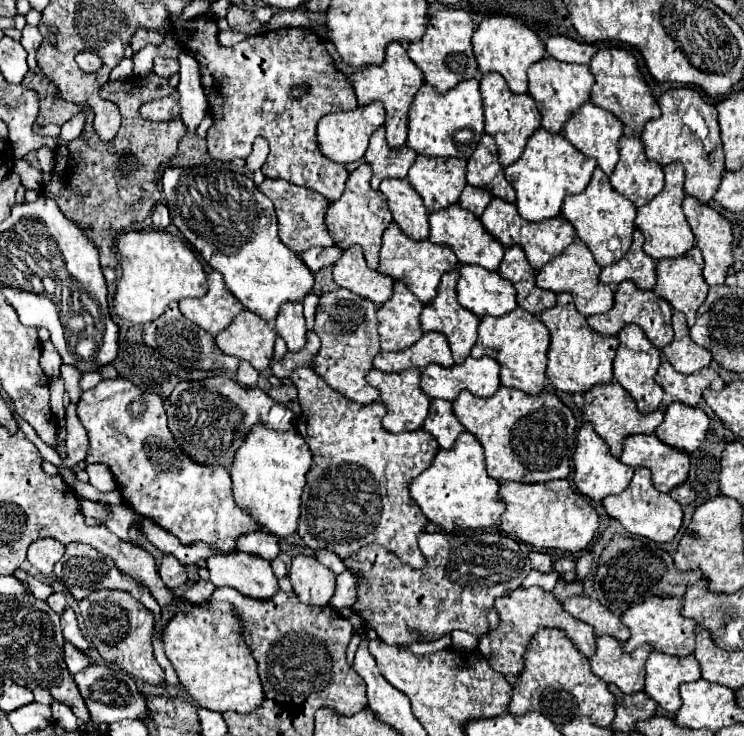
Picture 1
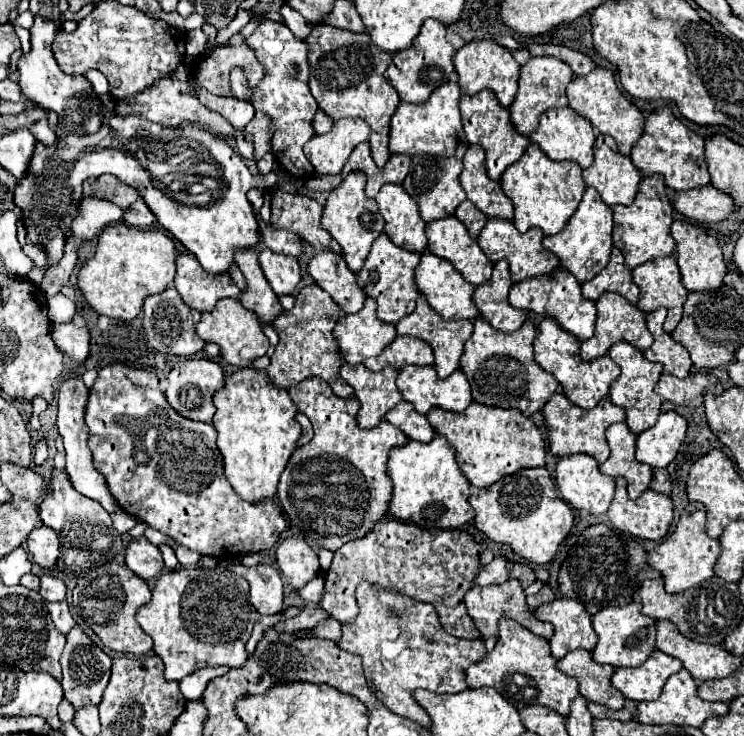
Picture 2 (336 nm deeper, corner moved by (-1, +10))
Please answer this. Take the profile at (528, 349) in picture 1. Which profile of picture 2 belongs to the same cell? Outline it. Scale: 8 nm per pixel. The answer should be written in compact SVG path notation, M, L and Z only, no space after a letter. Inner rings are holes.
M485 318L475 320L475 330L465 342L465 352L461 356L461 370L471 384L473 400L491 406L519 408L529 416L545 406L545 402L557 392L559 382L533 360L531 342L535 334L537 328L533 320L525 320L525 324L513 334L501 334L501 330L493 330Z

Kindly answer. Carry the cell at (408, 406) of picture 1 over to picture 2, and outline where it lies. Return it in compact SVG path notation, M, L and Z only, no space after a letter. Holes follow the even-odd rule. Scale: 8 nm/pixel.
M343 364L341 378L355 388L355 398L361 402L357 414L361 428L375 428L383 422L389 408L397 406L403 398L397 392L395 366L387 366L381 372L371 372L363 364Z

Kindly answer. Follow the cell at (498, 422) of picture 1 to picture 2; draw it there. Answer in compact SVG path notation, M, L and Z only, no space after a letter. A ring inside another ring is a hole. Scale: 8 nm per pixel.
M471 402L469 408L463 410L461 414L451 414L447 410L433 408L429 410L427 420L439 434L443 434L453 444L463 474L477 488L491 486L493 482L523 468L545 466L547 460L545 432L537 428L529 416L521 414L521 410Z

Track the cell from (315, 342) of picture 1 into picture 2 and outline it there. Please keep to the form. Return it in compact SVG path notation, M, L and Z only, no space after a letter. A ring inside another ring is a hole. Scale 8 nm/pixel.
M243 250L237 252L237 266L245 274L247 290L241 296L241 302L245 308L253 310L261 324L273 326L273 318L277 314L283 314L283 308L279 304L279 298L273 294L267 278L263 278L263 272L257 262L257 250Z

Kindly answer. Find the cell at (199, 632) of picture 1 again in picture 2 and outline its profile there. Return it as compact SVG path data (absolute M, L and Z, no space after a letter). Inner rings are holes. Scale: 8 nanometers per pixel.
M223 566L191 568L191 570L181 568L169 574L161 574L157 578L151 602L145 604L141 610L137 610L137 622L143 628L143 632L153 638L153 650L163 660L165 678L169 682L179 682L181 678L193 674L199 664L207 664L209 668L245 666L245 660L249 660L245 644L251 638L255 622L259 622L259 614L247 596L249 596L249 584L241 576L233 574Z

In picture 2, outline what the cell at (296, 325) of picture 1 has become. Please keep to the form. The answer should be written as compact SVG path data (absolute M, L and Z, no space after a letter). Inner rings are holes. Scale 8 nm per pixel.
M265 248L259 252L259 264L261 264L261 270L263 270L267 282L271 284L271 288L277 296L295 292L295 288L301 280L301 268L293 256L275 254Z

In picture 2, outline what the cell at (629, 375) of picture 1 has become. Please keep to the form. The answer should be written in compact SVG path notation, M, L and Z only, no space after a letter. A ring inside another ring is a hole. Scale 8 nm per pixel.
M617 342L609 348L609 356L613 358L613 362L621 368L619 378L613 382L609 398L613 404L623 406L627 410L627 426L633 434L641 434L643 430L651 428L657 422L657 416L661 412L661 398L655 392L655 384L663 372L661 364L653 364L649 362L641 350L637 350L635 346L631 346L629 342Z

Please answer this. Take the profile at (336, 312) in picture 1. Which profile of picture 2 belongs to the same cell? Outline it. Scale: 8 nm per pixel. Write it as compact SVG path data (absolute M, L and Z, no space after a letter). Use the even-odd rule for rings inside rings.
M317 284L301 288L301 292L297 294L295 308L289 312L283 312L279 316L279 320L275 322L275 330L279 334L279 344L275 348L275 354L271 356L271 364L267 368L267 374L275 386L287 390L289 386L295 386L297 382L301 382L309 376L319 376L331 384L331 388L337 396L353 398L353 388L347 386L347 382L343 382L343 380L335 380L335 378L339 378L339 370L343 366L343 358L339 354L339 346L333 336L333 328L335 328L339 316L341 316L341 308ZM275 362L279 366L277 370L273 370Z

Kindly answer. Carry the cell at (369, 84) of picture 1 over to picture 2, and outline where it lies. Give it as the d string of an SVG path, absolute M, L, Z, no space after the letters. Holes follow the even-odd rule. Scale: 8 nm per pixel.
M315 24L307 40L311 64L311 94L315 96L317 104L335 120L359 116L371 126L371 156L375 164L383 168L391 154L387 146L389 122L399 106L399 94L385 78L385 70L393 60L391 54L377 50L377 46L365 34L355 34L327 24Z

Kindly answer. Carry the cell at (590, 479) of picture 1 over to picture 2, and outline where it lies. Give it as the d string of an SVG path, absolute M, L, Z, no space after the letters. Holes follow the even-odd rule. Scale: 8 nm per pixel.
M569 454L561 456L555 468L555 482L561 492L561 498L571 504L575 510L587 510L589 514L605 514L615 490L615 480L607 474L601 474L599 462L595 458L587 458L587 454Z

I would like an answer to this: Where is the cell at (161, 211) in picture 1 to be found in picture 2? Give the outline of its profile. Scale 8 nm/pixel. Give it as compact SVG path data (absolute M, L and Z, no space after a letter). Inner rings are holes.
M139 198L139 200L131 206L131 210L123 212L123 220L125 220L129 226L135 226L135 228L145 230L145 228L153 226L155 214L149 210L149 206L145 206L143 198Z

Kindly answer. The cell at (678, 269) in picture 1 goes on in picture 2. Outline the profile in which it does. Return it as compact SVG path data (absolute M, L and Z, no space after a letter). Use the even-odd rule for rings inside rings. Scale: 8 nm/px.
M665 256L645 262L637 266L631 274L633 274L633 282L641 290L637 306L643 312L653 312L659 306L665 306L669 310L665 320L665 330L673 332L683 316L683 304L689 294L681 282L675 256Z

